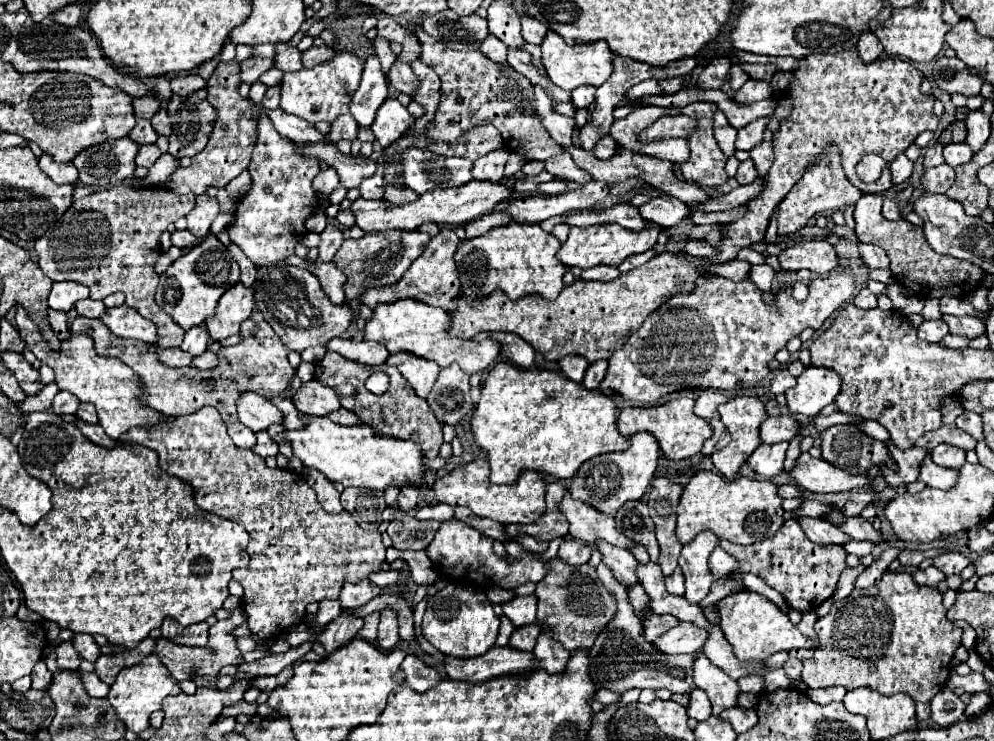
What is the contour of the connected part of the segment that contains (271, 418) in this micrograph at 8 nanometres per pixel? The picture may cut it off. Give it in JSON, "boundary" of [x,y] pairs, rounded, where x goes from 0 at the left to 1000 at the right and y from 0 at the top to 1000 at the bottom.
{"boundary":[[[244,529],[238,540],[238,559],[240,567],[253,578],[255,583],[267,580],[277,570],[283,570],[285,561],[283,556],[265,534],[257,532],[257,529]]]}

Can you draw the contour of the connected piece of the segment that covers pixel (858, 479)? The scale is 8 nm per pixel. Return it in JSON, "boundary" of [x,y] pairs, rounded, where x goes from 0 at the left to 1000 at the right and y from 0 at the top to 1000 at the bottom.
{"boundary":[[[812,610],[804,615],[800,634],[796,634],[796,642],[816,664],[850,664],[858,659],[878,659],[878,653],[874,650],[874,637],[858,642],[830,621],[816,618]]]}

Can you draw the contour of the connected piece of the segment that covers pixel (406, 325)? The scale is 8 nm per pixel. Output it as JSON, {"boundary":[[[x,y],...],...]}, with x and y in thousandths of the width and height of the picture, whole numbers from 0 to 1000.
{"boundary":[[[403,402],[391,410],[379,410],[375,416],[375,429],[367,435],[367,456],[383,462],[391,478],[411,475],[428,486],[438,486],[442,494],[452,494],[456,486],[470,502],[478,505],[488,499],[502,480],[502,464],[494,456],[486,462],[456,456],[450,451],[452,426],[446,416],[430,413],[418,402]]]}

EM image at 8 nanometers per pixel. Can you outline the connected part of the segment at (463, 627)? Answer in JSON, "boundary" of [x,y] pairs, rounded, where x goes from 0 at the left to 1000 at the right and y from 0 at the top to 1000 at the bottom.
{"boundary":[[[450,788],[446,796],[442,796],[438,804],[432,807],[424,850],[426,858],[442,880],[458,888],[476,888],[488,883],[494,872],[498,872],[498,861],[502,853],[502,834],[498,831],[488,799],[468,794],[464,788]]]}

